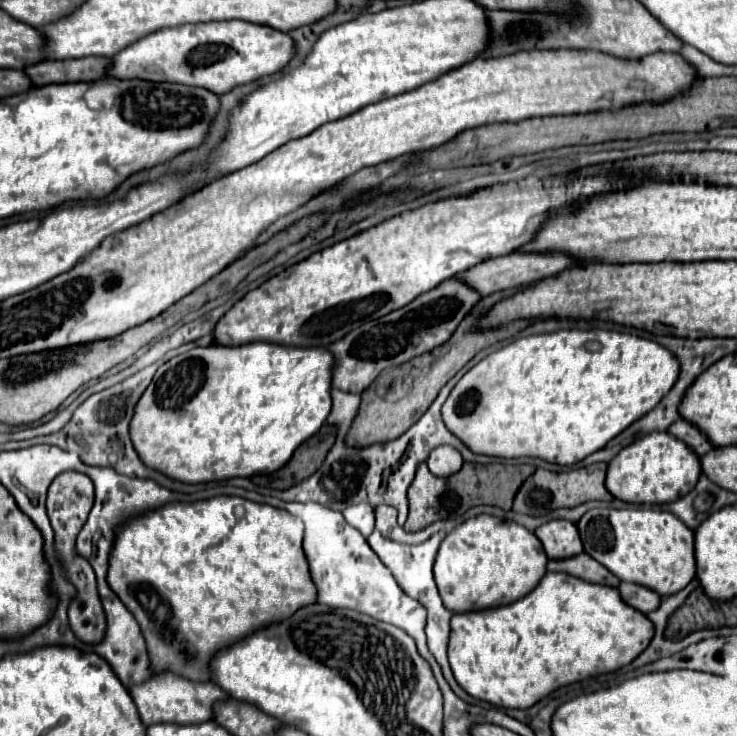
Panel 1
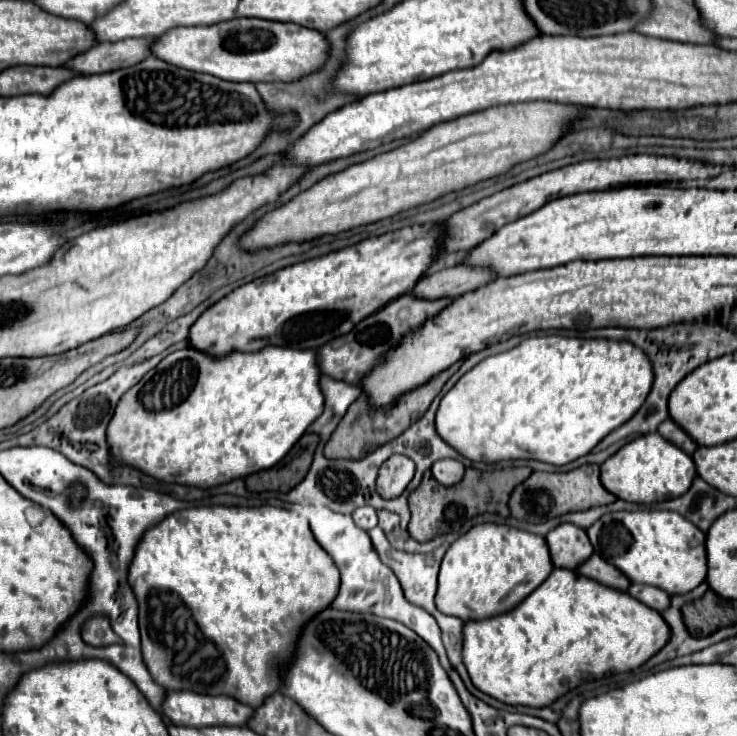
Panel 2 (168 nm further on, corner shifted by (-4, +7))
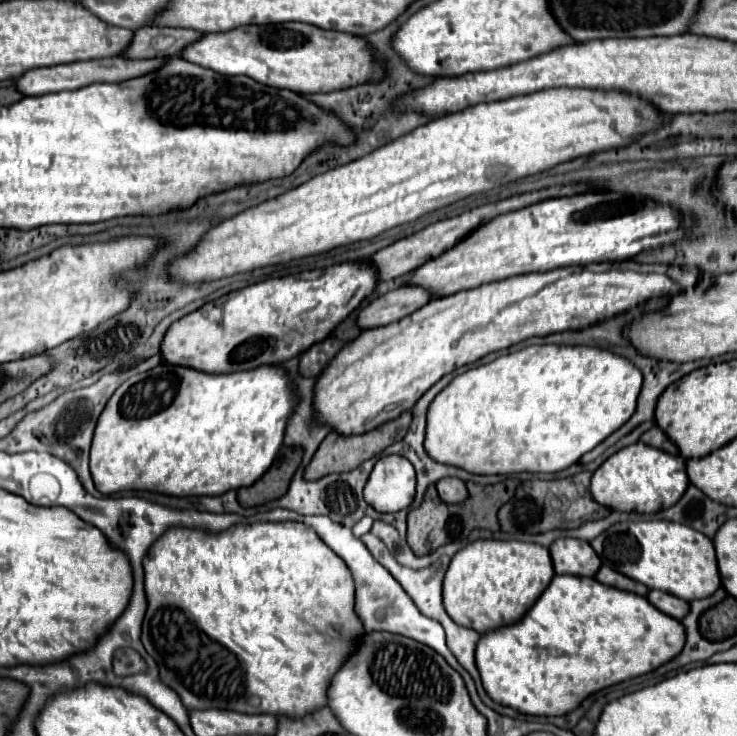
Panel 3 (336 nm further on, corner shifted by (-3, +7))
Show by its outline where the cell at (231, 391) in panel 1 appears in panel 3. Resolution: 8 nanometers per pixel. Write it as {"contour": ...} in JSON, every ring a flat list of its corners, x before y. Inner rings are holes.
{"contour":[[157,365,151,371,133,375,127,381,123,381,123,385,119,385,119,389,111,395,111,399,107,401,107,405,95,425,93,443,91,443,91,475,93,475,95,487,103,495,111,495,111,493,119,493,119,491,153,491,153,493,163,493,163,495,173,495,173,497,201,497,201,495,223,495,231,489,253,485,271,467,271,463,283,443,285,425,293,411,295,401,297,401,297,397,293,393,291,381,289,381,287,373,277,365,271,365,271,367,263,365,259,369,237,371,237,373,227,373,227,375,209,375,203,371,189,369,189,367]]}

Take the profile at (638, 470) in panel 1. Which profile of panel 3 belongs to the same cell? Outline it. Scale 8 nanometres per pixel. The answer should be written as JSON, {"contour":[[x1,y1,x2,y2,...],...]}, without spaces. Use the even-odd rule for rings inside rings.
{"contour":[[633,443,613,453,591,477,591,495,599,505,621,513,657,513,679,501,689,485,685,459,663,453,645,443]]}

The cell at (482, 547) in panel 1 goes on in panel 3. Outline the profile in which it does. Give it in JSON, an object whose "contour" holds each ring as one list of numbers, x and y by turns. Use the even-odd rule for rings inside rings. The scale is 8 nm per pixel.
{"contour":[[475,541,453,559,443,581,443,605,449,617,477,633,517,623,553,579,549,549,521,541]]}

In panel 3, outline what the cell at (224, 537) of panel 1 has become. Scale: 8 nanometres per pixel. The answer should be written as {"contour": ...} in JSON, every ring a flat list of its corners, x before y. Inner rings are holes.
{"contour":[[297,521,283,523,255,523,231,527,223,533,205,533,185,527,171,527,155,545,149,549,145,561,145,593,149,609,143,621,143,645,147,653,157,661,163,683,179,693,187,709,235,709,237,713,271,713,285,717,303,717,319,705,327,705,327,679,339,669,343,657,351,653,351,637,363,637,365,627,355,613,355,581,347,571,345,561,335,555,317,533]]}

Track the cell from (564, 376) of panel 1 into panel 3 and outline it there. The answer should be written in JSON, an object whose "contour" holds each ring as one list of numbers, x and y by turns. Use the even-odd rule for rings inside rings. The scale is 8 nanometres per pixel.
{"contour":[[531,345,527,349,497,357,491,363,473,367,461,375,457,375,429,405,427,411,427,435,425,435,425,449,435,457,435,461,443,461,447,465,455,465,459,469,465,469,467,473,475,475,507,475,507,473,557,473,567,469,569,465,577,463,585,453,589,453,593,447,597,447,605,437,609,437,613,431,617,431,635,411,635,401,639,395,643,383,643,375,631,361,603,349,585,347,585,345]]}

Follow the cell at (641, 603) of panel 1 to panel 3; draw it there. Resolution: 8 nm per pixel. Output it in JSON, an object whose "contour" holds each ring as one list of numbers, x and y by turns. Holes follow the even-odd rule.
{"contour":[[653,589,653,591,649,591,647,599,649,599,659,611,663,611,663,613,667,613,667,615,679,619,679,621,689,613,689,603,683,601,683,599,679,599,679,597,675,597,675,595,671,595,671,593,655,591,655,589]]}

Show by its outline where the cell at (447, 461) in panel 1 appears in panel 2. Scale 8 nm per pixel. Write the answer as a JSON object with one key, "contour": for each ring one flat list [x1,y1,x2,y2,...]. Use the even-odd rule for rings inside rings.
{"contour":[[440,459,432,465,432,475,440,485,456,485,464,475,464,465,458,459]]}

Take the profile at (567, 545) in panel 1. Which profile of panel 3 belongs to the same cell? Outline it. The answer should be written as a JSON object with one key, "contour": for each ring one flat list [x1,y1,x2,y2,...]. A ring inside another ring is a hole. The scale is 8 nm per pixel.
{"contour":[[557,539,551,547,551,561,557,575,581,575,595,577,601,567,601,559,587,541]]}

